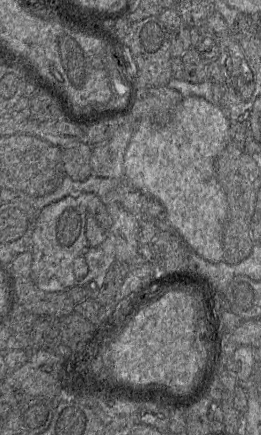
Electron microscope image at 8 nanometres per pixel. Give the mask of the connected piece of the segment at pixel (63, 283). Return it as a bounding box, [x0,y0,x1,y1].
[30,193,116,291]

